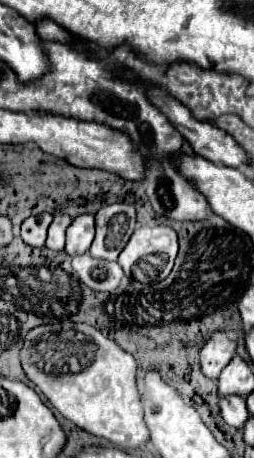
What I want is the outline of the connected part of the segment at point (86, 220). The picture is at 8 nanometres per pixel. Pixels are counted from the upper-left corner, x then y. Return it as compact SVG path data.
M83 214L77 216L71 226L67 228L67 246L65 252L69 256L77 256L77 254L85 254L91 246L95 238L95 224L93 224L93 216L91 214Z

